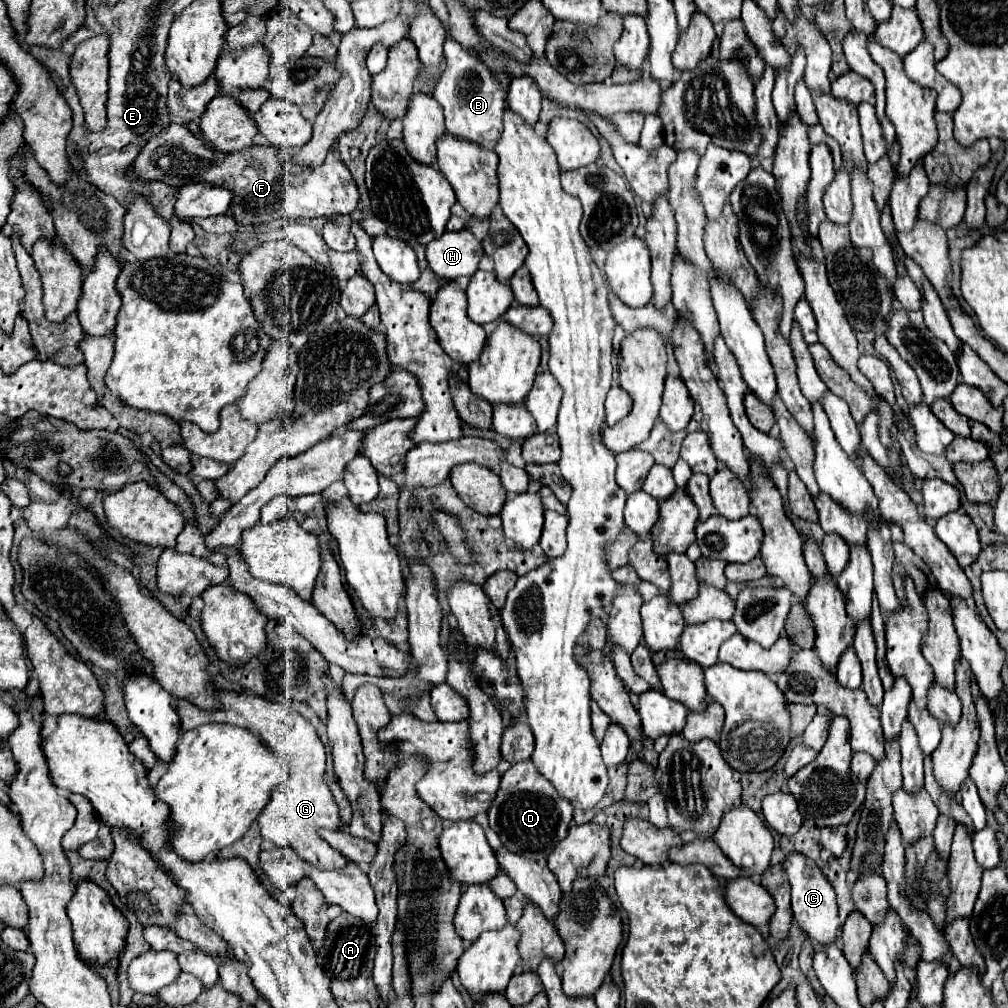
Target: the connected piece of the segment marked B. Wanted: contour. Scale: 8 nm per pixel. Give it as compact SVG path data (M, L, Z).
M446 39L444 55L446 55L446 69L436 85L434 97L444 107L446 129L486 149L494 149L502 135L504 87L500 87L500 81L480 59L464 53L464 49L458 43L454 43L454 39Z

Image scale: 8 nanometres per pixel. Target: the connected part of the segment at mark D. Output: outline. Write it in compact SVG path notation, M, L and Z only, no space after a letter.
M528 761L516 763L504 771L496 799L488 809L488 821L490 829L500 837L508 851L540 861L546 859L550 851L568 835L572 811L572 803L558 795L556 787L552 787L552 783L538 773L532 761Z

